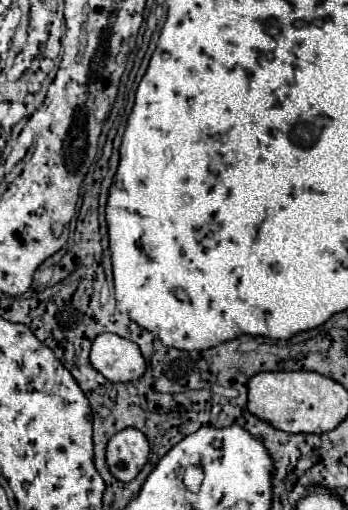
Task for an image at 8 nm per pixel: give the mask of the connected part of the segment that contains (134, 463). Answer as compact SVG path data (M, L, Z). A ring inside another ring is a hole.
M127 427L113 435L107 443L107 465L117 481L133 481L149 457L149 443L145 435Z

